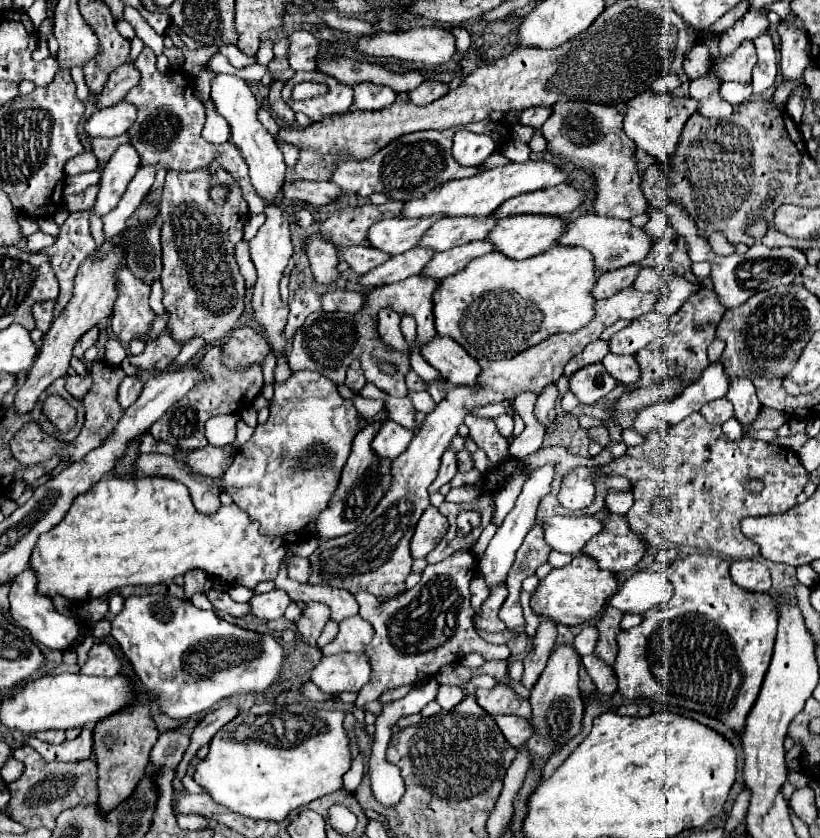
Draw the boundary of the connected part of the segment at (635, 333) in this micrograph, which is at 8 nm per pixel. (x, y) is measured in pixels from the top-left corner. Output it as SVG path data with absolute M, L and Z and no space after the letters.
M657 312L643 314L631 320L627 328L617 332L609 340L609 348L613 354L635 354L637 350L641 350L643 346L647 346L657 338L659 328L661 328L661 316Z

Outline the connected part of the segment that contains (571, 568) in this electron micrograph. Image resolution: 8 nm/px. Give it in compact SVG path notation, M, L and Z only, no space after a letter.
M573 556L573 560L563 566L563 568L553 568L535 588L533 596L531 596L531 608L535 614L553 620L555 624L565 624L565 626L579 626L589 622L591 618L595 618L601 608L605 606L607 598L613 596L617 592L619 584L617 578L607 572L601 570L595 560L587 558L587 556Z

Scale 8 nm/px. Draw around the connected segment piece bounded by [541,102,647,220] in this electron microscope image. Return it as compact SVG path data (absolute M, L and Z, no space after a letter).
M557 102L551 110L549 120L541 126L547 152L595 178L595 214L623 220L643 214L647 210L647 198L641 192L643 178L637 170L635 142L623 132L623 114L613 106L591 102Z

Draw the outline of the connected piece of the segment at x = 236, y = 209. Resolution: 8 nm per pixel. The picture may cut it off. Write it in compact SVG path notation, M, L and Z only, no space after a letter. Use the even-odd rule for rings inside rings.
M205 168L191 172L167 172L159 218L163 246L163 304L171 314L167 322L167 332L173 340L181 344L187 344L193 338L203 338L205 344L215 344L235 328L237 318L243 314L245 306L245 280L235 262L235 244L243 240L243 226L249 220L247 202L239 192L239 184L235 184L233 176L223 168L217 168L215 174L209 174L209 170ZM219 184L225 184L229 188L223 204L215 204L209 198L211 188Z

